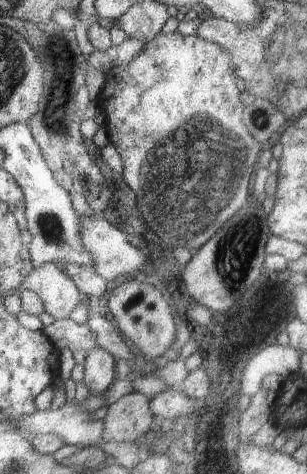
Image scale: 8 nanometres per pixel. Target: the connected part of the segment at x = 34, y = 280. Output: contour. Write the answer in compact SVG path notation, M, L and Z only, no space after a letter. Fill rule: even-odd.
M55 263L34 267L20 290L33 291L44 305L44 311L55 319L70 320L70 315L83 301L84 294L75 280Z

